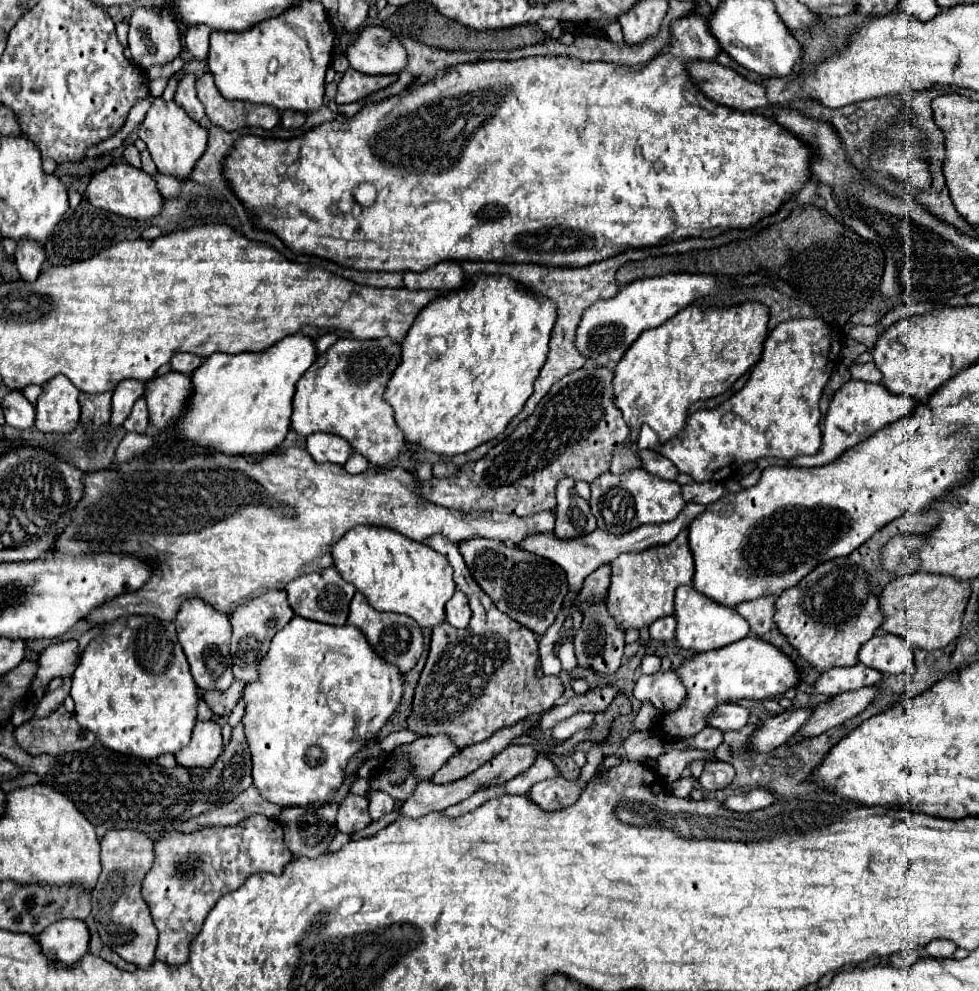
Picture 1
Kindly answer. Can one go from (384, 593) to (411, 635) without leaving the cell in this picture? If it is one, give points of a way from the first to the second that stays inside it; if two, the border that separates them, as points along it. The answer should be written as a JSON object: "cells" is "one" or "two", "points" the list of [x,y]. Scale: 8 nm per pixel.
{"cells":"two","points":[[357,591],[364,594],[374,610],[405,614],[413,618],[413,621],[416,621],[417,625],[422,629]]}

